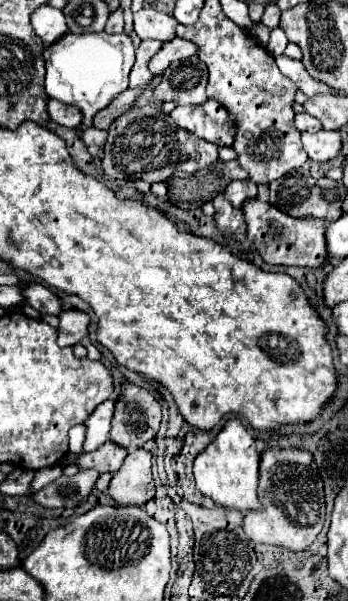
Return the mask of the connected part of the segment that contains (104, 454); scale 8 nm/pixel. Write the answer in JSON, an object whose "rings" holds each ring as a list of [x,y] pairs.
{"rings":[[[106,441],[100,449],[78,455],[72,465],[76,465],[80,471],[96,469],[98,473],[114,473],[120,469],[126,455],[128,455],[126,449],[120,449],[118,445],[112,445],[112,441]]]}

